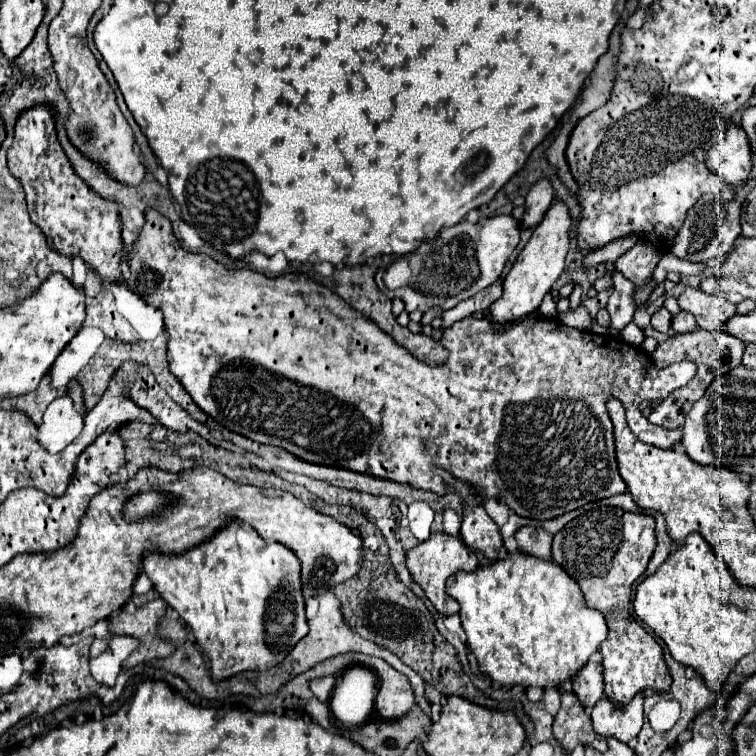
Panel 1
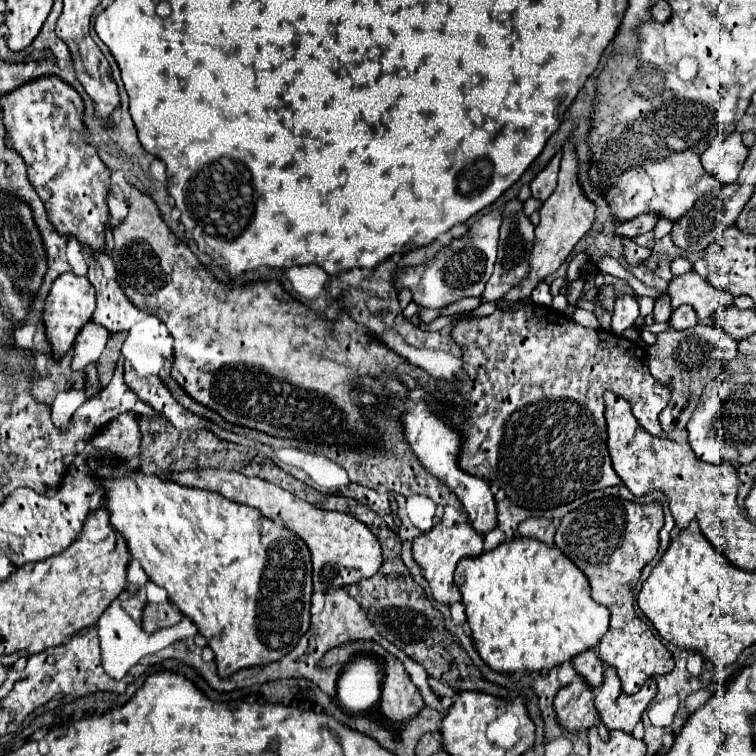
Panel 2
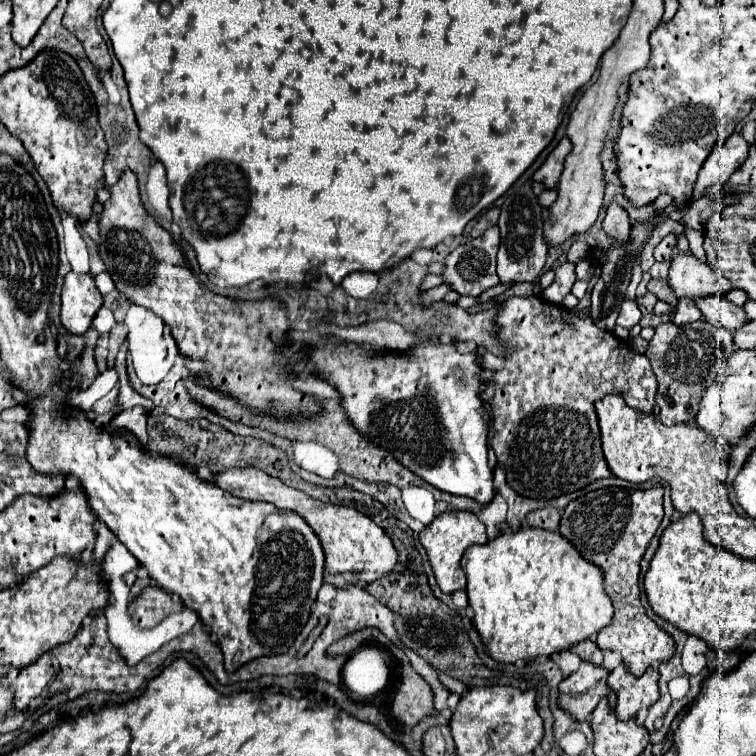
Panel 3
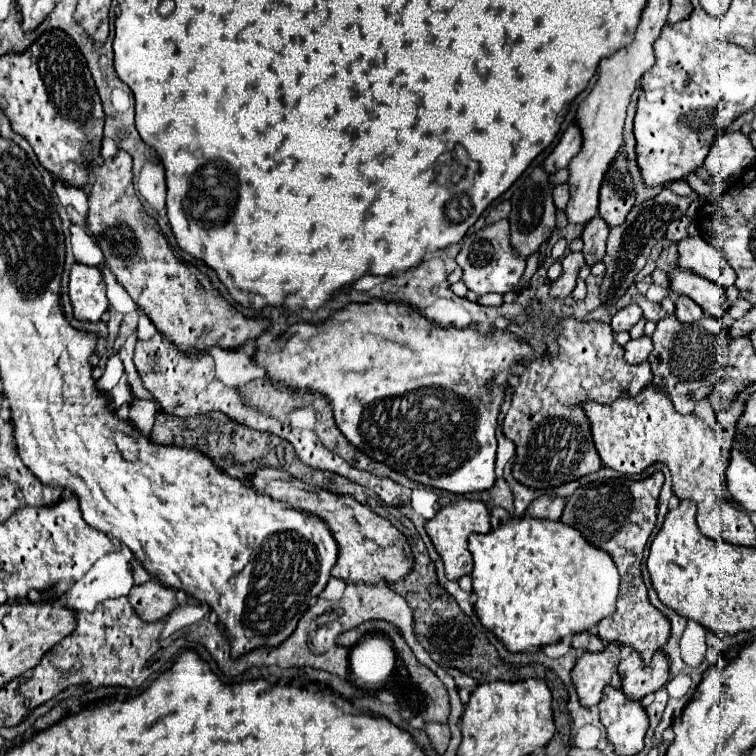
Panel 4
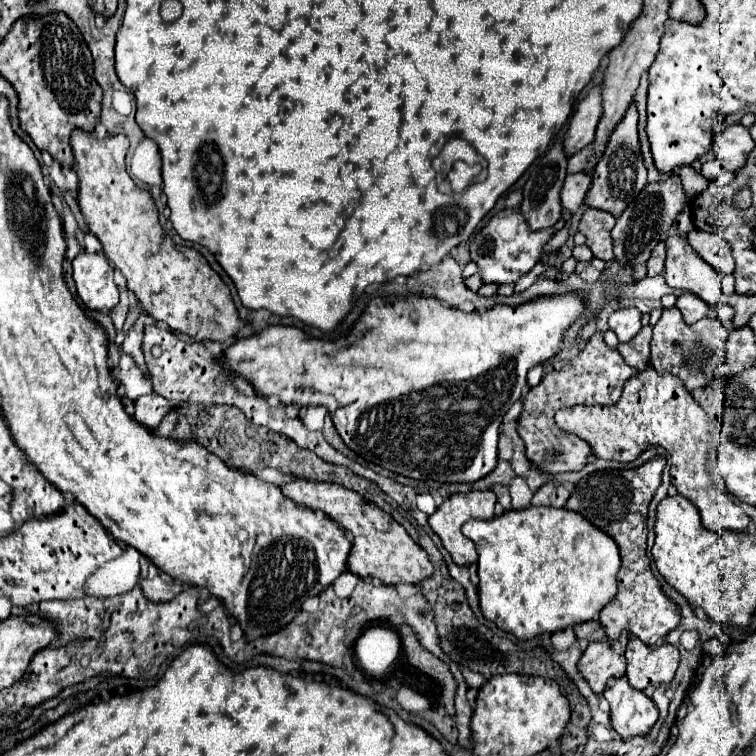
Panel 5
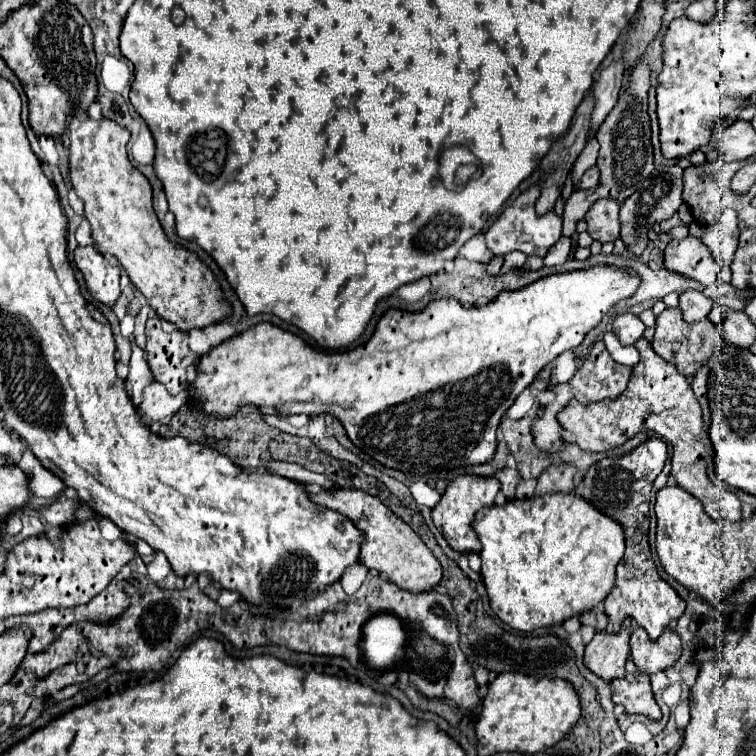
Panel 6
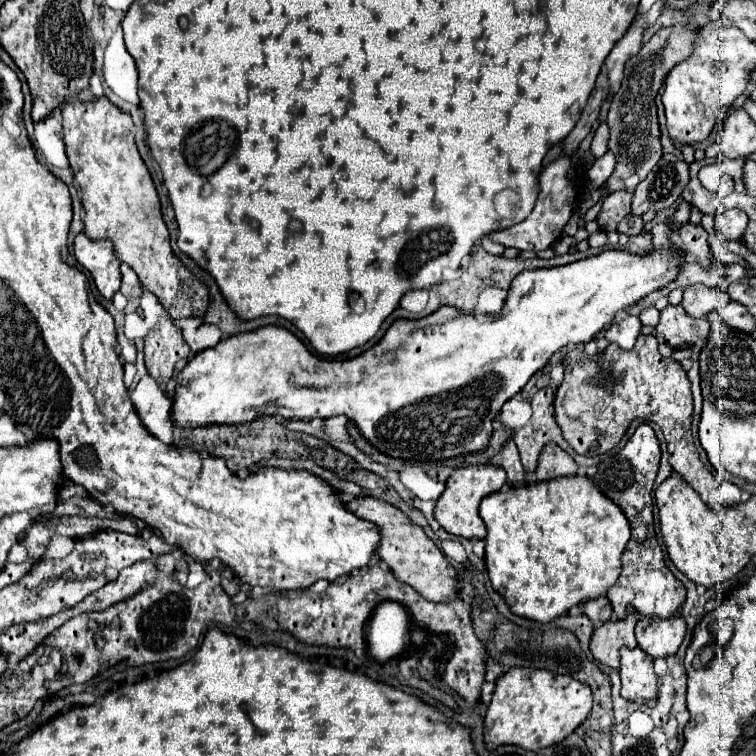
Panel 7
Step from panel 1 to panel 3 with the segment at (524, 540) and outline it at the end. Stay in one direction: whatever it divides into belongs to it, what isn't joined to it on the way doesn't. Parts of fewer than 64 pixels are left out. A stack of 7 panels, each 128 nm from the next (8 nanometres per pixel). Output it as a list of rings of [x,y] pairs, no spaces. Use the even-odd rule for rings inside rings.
[[[544,506],[538,508],[534,512],[530,512],[526,516],[528,524],[534,528],[544,528],[544,530],[558,530],[558,522],[560,522],[560,512],[552,506]]]

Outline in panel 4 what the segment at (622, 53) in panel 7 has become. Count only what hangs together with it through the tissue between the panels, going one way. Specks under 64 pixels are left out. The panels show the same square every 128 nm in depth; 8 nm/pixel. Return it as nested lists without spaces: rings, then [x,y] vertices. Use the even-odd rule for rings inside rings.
[[[572,122],[572,124],[566,128],[564,136],[560,138],[558,146],[556,146],[556,148],[552,150],[552,154],[544,160],[544,168],[554,174],[556,170],[566,168],[568,162],[570,162],[580,150],[582,150],[582,130],[580,130],[580,126],[578,126],[576,122]]]

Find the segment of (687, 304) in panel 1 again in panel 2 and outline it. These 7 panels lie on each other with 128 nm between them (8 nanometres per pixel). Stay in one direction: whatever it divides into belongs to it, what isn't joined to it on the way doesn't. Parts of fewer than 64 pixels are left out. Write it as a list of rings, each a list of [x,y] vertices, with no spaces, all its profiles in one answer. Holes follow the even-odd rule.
[[[694,270],[674,276],[668,282],[666,294],[670,296],[672,310],[676,310],[682,304],[690,304],[702,322],[710,322],[712,316],[724,306],[730,306],[734,298],[732,294],[712,286],[706,278],[702,278]]]

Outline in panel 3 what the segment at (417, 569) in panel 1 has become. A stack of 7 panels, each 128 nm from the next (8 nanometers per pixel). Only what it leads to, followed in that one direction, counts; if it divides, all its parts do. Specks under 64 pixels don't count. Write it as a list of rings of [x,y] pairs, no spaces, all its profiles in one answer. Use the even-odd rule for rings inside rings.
[[[452,510],[452,512],[444,512],[440,516],[436,516],[432,520],[432,524],[428,524],[422,532],[420,532],[420,542],[428,552],[436,582],[440,586],[442,592],[452,594],[460,588],[466,588],[466,574],[460,566],[462,554],[470,544],[484,544],[488,542],[486,536],[486,526],[480,522],[480,518],[468,510]]]

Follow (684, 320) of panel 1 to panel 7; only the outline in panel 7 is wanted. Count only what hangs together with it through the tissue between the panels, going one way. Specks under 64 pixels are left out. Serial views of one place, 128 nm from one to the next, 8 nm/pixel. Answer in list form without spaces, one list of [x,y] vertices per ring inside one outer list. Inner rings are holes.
[[[692,284],[684,290],[682,306],[692,318],[708,318],[710,312],[728,304],[730,298],[720,288],[710,288],[704,284]]]

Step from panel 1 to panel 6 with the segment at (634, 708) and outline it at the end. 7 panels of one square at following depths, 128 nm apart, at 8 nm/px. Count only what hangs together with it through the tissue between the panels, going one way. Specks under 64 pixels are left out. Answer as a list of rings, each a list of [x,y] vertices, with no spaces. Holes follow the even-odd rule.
[[[636,628],[630,638],[630,658],[648,674],[672,666],[680,658],[680,650],[680,636],[672,628],[666,628],[658,640],[650,640],[644,628]]]

